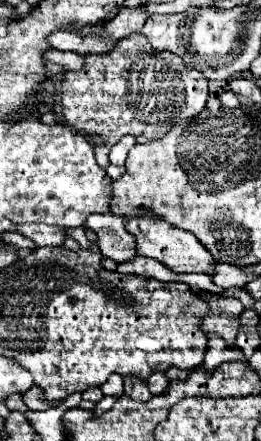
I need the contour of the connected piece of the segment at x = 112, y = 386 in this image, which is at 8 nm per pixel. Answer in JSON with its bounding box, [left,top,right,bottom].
[101,374,123,396]

